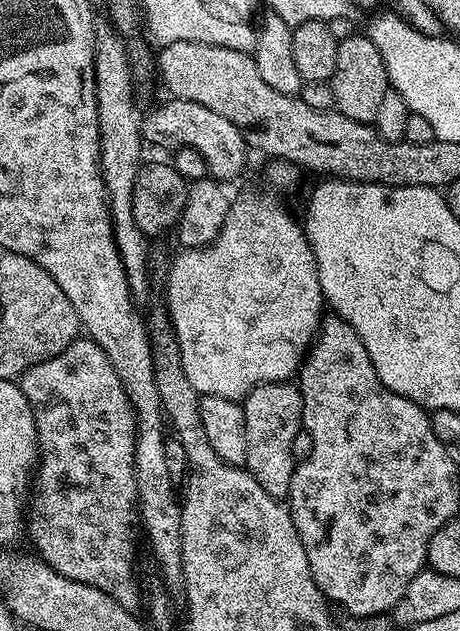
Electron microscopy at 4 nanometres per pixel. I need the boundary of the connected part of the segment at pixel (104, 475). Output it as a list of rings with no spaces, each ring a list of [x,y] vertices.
[[[78,336],[72,344],[63,352],[59,352],[51,360],[43,360],[31,368],[27,368],[19,379],[19,385],[23,396],[31,404],[31,412],[35,428],[37,429],[37,465],[35,467],[35,489],[31,494],[31,506],[33,502],[33,534],[37,537],[37,550],[40,561],[46,562],[55,572],[67,576],[71,580],[79,580],[79,584],[91,584],[91,588],[99,588],[99,592],[107,592],[123,608],[137,612],[143,606],[143,594],[141,598],[141,586],[137,583],[137,570],[133,567],[133,553],[137,546],[133,543],[133,525],[139,522],[139,509],[137,506],[137,472],[135,470],[135,440],[137,439],[137,417],[133,414],[131,404],[125,395],[123,384],[103,348],[95,344],[88,336]]]

